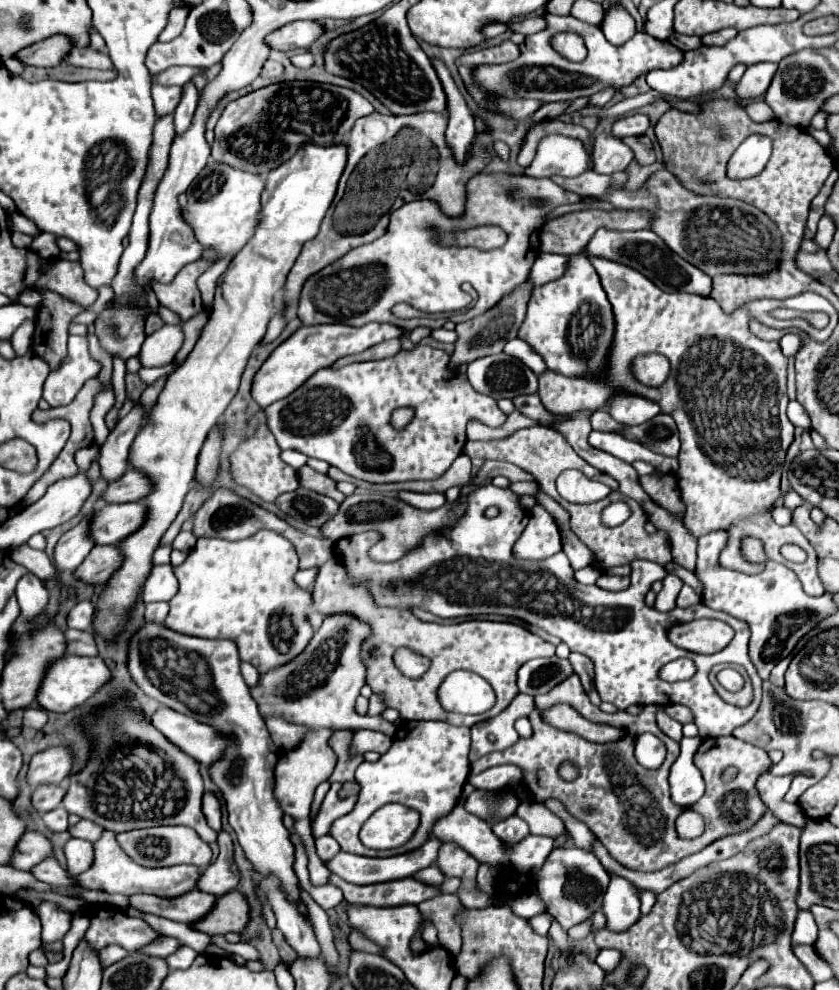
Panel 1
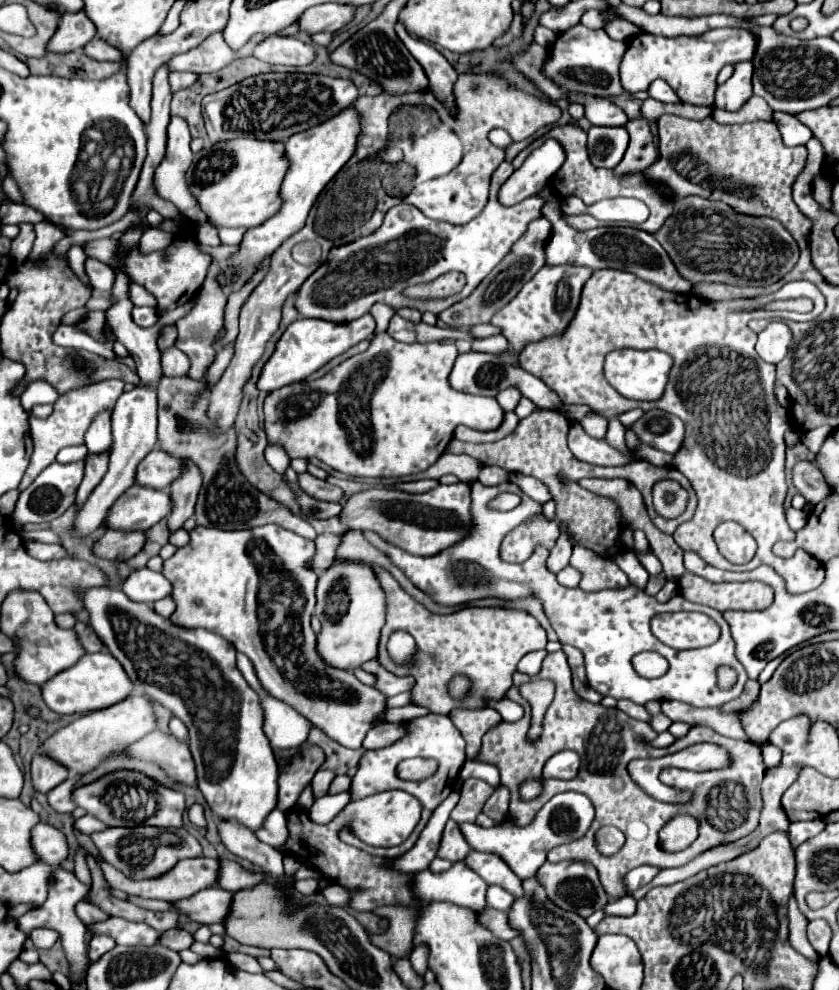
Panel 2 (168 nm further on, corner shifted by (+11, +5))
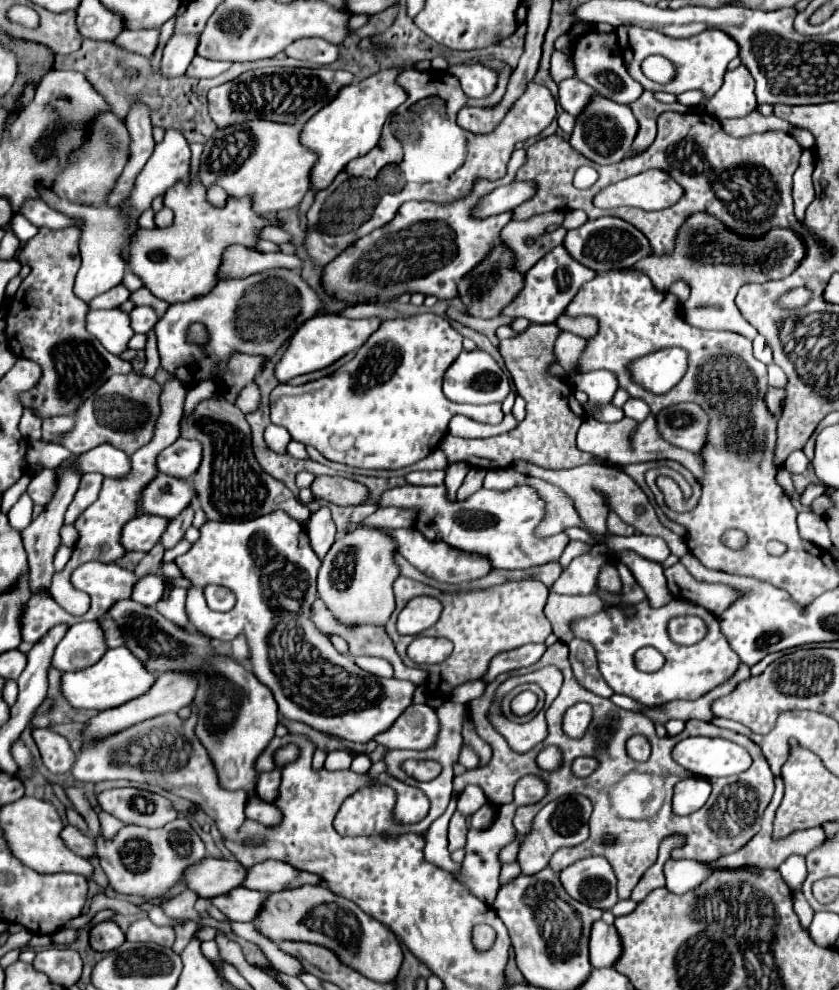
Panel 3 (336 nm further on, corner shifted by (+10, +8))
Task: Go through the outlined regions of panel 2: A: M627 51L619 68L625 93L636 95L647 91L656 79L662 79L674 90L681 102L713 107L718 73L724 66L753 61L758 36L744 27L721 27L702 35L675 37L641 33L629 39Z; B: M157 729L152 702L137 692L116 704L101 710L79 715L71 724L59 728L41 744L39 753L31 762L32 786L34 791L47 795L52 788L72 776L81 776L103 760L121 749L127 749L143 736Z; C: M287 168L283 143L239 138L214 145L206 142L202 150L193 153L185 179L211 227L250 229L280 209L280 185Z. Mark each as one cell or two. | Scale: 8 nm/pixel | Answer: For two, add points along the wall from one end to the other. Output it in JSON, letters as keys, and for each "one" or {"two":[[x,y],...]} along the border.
{"A":"one","B":{"two":[[39,753],[58,761],[71,774]]},"C":"one"}

